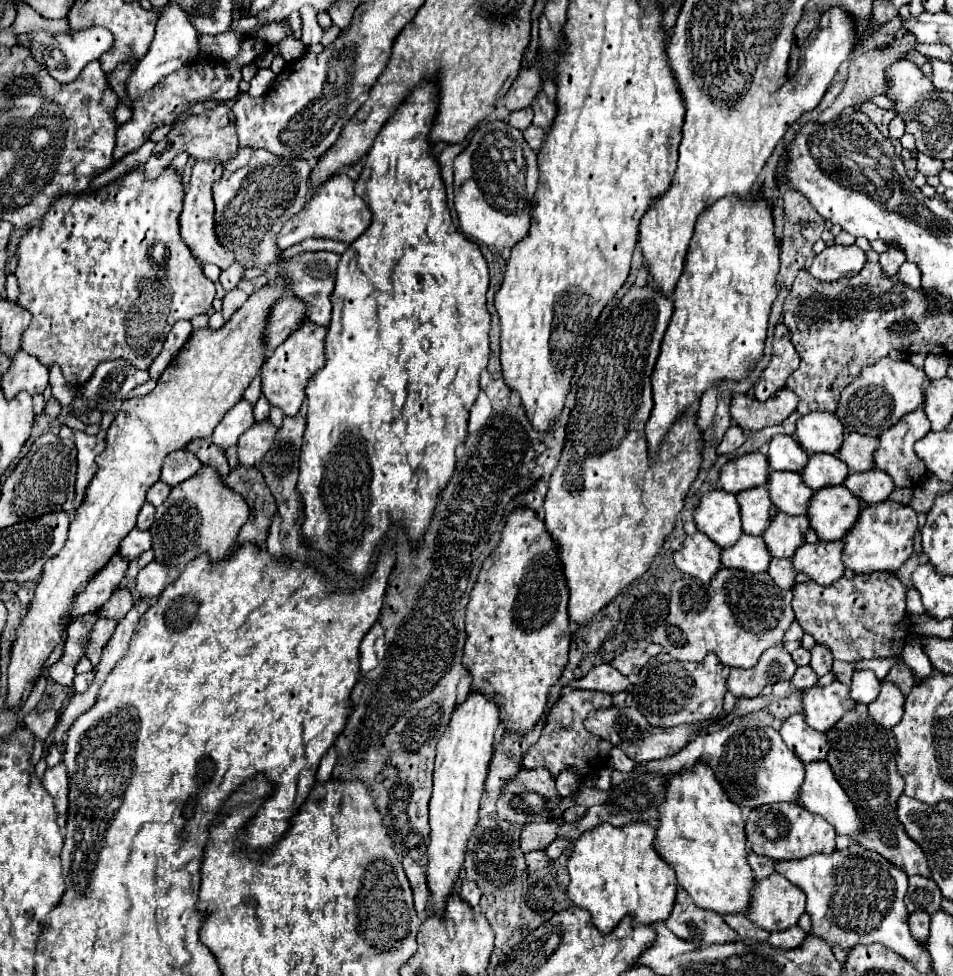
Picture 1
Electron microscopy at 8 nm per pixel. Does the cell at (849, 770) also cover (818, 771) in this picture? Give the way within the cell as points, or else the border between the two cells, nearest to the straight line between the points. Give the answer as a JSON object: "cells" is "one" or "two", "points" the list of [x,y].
{"cells":"two","points":[[825,760],[828,762],[844,792],[848,794],[849,799],[854,803],[857,815],[860,817],[861,834],[854,836],[853,839]]}

